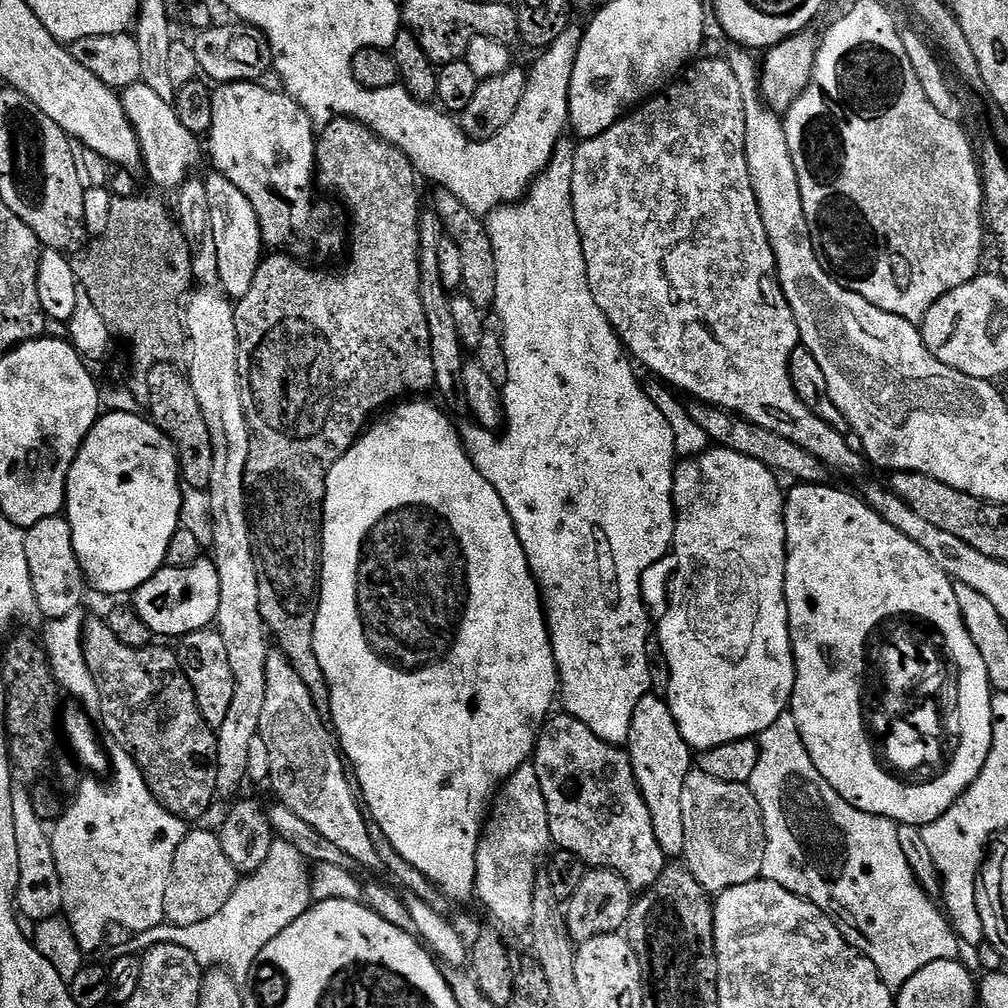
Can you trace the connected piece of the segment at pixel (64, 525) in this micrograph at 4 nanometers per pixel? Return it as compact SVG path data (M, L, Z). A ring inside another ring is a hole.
M51 516L36 523L27 529L25 544L33 580L33 599L39 614L41 612L45 619L54 620L77 611L86 589L86 577L74 550L73 534L67 517Z

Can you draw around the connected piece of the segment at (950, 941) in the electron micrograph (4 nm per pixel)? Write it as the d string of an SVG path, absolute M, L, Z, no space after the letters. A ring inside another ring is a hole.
M836 804L836 816L840 816L840 820L844 820L844 828L848 828L848 876L844 876L840 892L836 892L836 900L840 900L840 920L849 937L857 936L855 947L874 962L883 987L899 990L907 980L914 978L914 974L918 974L918 970L939 960L957 959L961 955L961 941L953 932L947 915L939 907L936 909L931 898L920 889L908 865L908 856L900 845L901 829L896 821L854 810L849 808L849 804Z

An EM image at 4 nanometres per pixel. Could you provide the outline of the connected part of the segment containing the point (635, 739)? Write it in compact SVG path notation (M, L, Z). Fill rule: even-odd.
M649 692L638 702L631 719L626 751L643 798L650 810L656 841L668 858L681 857L685 850L685 826L682 821L682 789L694 766L694 756L667 701Z

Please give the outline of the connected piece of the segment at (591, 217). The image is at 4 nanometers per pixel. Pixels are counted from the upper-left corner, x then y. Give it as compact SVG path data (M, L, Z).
M697 59L663 92L657 92L651 100L629 112L614 126L610 126L610 130L583 141L576 149L572 175L572 205L582 238L582 250L586 258L592 293L600 309L608 316L616 334L624 340L625 349L656 375L653 377L659 378L668 386L677 384L682 391L689 392L697 401L722 406L726 412L742 416L766 430L774 430L782 434L782 438L790 438L790 442L802 446L802 450L810 450L810 454L817 456L829 469L836 471L837 468L848 476L856 476L863 470L864 464L866 465L865 457L848 445L847 435L832 429L797 392L791 367L793 356L801 347L800 327L780 285L780 274L776 271L776 255L760 213L758 198L754 194L750 166L746 162L746 114L741 87L738 86L738 80L734 78L734 71L727 60L704 59Z

